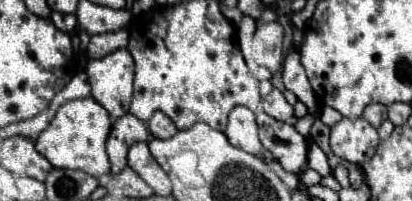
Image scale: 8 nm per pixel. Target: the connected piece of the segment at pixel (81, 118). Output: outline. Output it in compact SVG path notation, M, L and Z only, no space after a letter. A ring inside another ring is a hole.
M92 97L74 99L64 103L56 111L56 117L36 139L34 147L56 169L80 169L80 171L86 171L88 175L102 177L110 171L110 161L104 147L110 133L110 125L112 121L108 111L102 105L98 105Z

